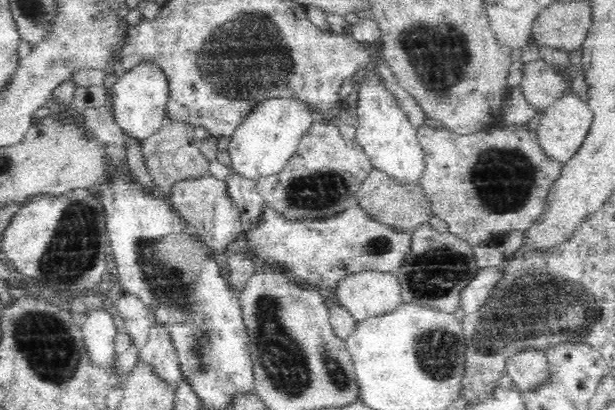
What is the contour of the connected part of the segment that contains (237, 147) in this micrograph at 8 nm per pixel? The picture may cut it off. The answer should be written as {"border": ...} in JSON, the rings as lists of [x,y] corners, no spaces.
{"border":[[[271,97],[257,103],[246,116],[243,122],[232,134],[228,151],[230,154],[230,167],[241,177],[255,180],[258,176],[265,176],[267,173],[276,173],[284,166],[287,159],[296,151],[299,141],[305,133],[313,126],[319,118],[311,105],[301,97]]]}

